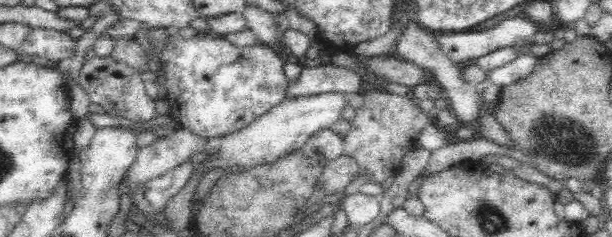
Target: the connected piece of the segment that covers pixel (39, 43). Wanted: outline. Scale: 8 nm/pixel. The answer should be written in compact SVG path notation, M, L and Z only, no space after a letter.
M33 27L20 50L55 63L74 56L76 41L63 31Z

